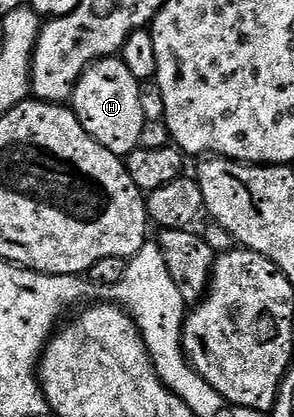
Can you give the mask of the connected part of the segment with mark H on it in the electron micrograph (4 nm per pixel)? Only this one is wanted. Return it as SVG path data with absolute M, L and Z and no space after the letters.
M120 56L103 58L87 66L72 87L70 108L78 116L82 128L86 128L91 138L106 148L106 152L127 156L140 147L146 113L140 82L122 59Z

